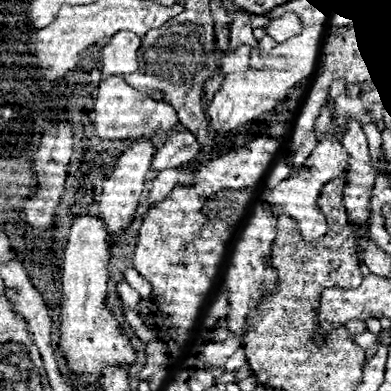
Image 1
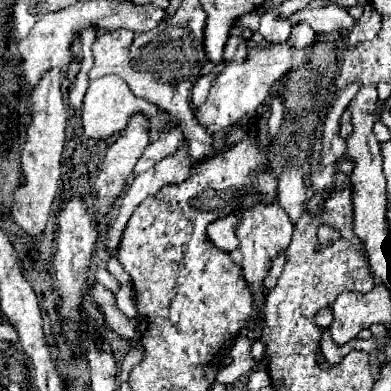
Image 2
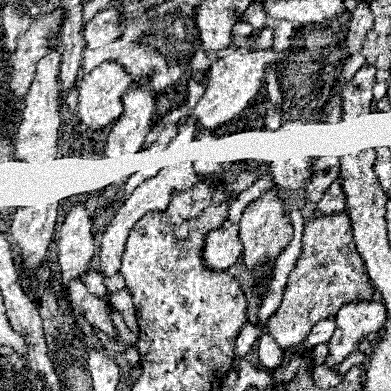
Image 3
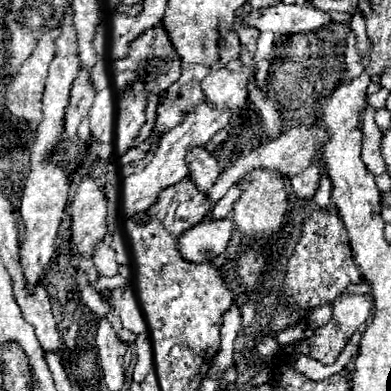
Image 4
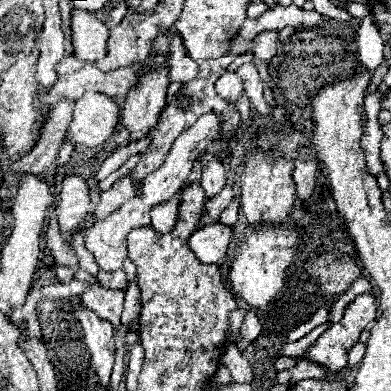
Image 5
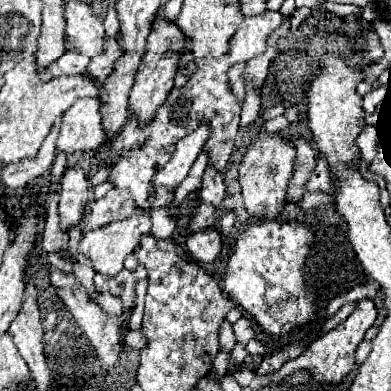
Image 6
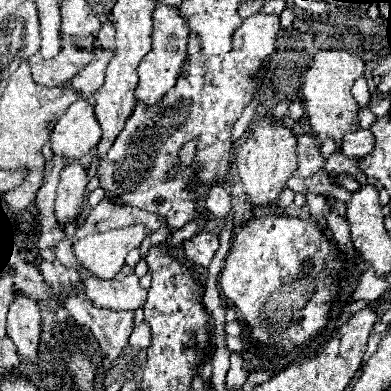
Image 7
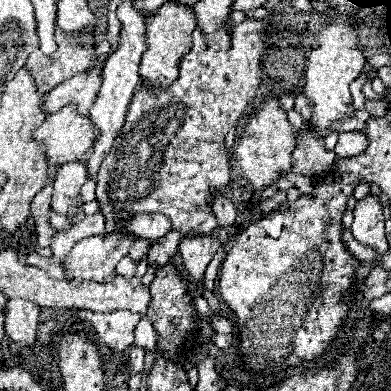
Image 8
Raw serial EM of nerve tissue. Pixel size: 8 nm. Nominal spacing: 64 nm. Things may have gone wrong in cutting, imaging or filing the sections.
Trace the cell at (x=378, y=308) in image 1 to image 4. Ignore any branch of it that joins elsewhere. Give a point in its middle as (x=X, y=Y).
(x=350, y=311)

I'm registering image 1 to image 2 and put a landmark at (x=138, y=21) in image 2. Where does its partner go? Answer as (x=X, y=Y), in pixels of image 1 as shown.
(x=143, y=23)

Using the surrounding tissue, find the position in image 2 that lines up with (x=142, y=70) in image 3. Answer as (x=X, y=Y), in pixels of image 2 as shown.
(x=144, y=89)

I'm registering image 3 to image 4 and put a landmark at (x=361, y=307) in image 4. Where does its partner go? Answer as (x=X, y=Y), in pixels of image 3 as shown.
(x=369, y=316)

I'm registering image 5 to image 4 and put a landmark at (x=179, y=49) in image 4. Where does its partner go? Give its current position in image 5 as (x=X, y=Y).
(x=196, y=47)

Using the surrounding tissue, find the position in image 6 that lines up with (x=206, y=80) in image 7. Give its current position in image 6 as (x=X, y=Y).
(x=206, y=80)

